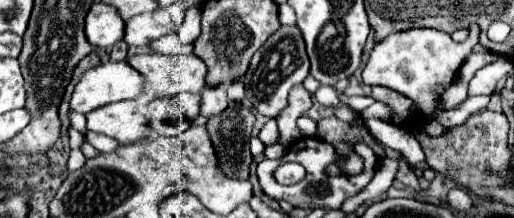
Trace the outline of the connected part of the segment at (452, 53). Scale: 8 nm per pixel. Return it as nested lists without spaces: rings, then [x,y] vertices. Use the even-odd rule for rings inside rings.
[[[473,26],[469,38],[463,44],[457,44],[451,40],[447,32],[441,30],[405,30],[395,32],[387,36],[383,42],[377,42],[371,50],[371,56],[367,60],[367,66],[363,68],[363,82],[367,86],[385,86],[391,88],[407,98],[411,98],[417,106],[417,110],[427,118],[435,118],[437,112],[443,108],[441,98],[435,92],[437,84],[453,82],[459,74],[461,64],[471,54],[473,46],[479,42],[479,28]]]

